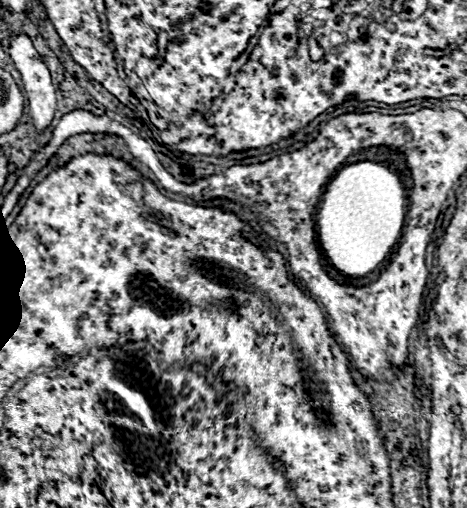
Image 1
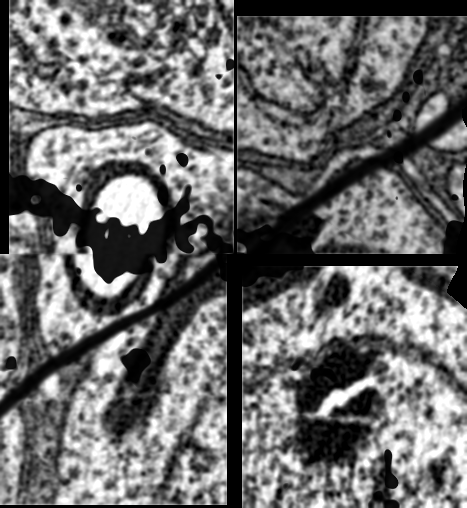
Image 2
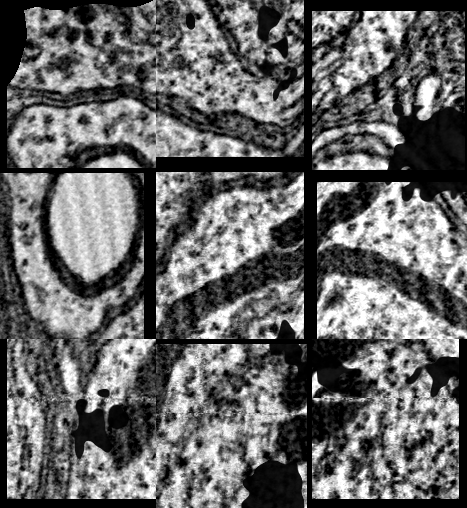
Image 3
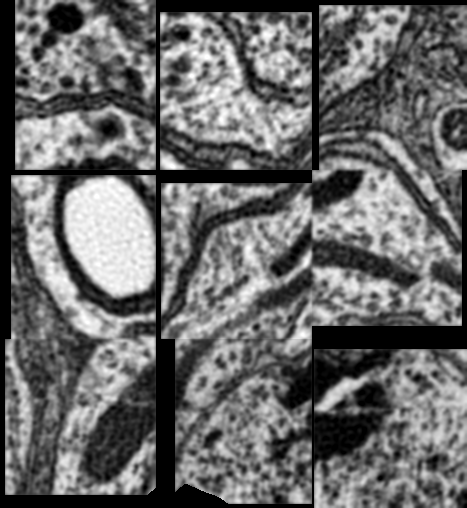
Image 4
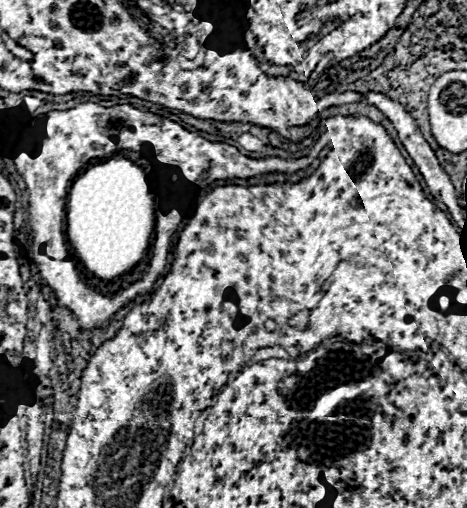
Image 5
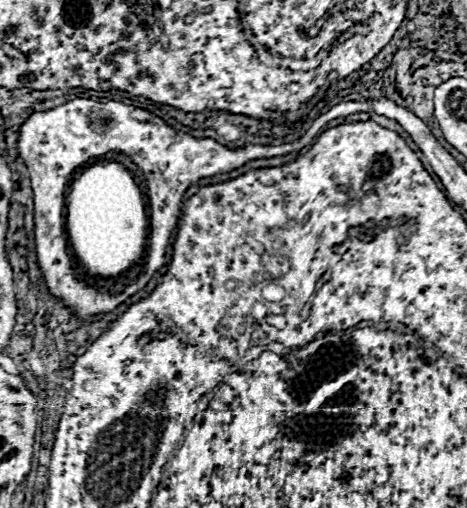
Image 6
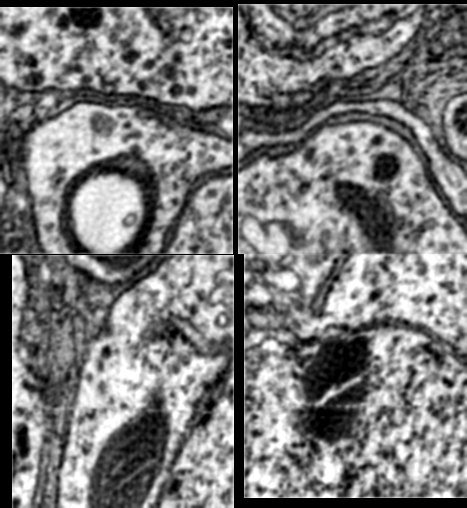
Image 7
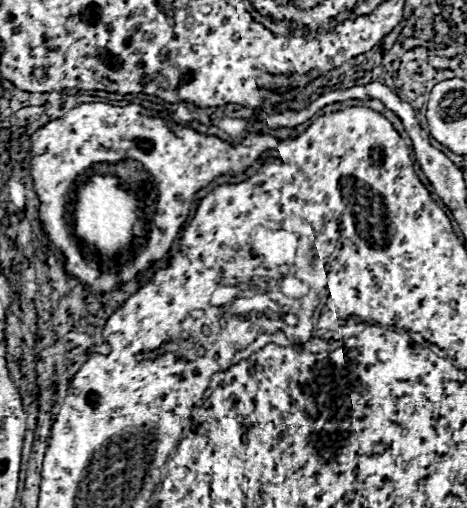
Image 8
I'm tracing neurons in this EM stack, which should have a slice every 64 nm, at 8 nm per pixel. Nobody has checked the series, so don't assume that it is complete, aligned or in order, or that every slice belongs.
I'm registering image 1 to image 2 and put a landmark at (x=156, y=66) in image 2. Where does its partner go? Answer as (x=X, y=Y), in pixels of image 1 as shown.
(x=333, y=65)

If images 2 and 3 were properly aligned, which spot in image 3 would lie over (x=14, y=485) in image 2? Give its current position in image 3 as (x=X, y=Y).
(x=36, y=486)

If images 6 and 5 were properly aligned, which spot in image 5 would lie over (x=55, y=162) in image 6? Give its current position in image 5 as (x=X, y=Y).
(x=56, y=170)

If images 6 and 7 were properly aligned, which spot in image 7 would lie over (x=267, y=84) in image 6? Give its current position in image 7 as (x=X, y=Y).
(x=265, y=81)

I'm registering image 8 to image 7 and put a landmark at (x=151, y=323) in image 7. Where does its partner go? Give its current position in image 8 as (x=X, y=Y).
(x=150, y=338)

